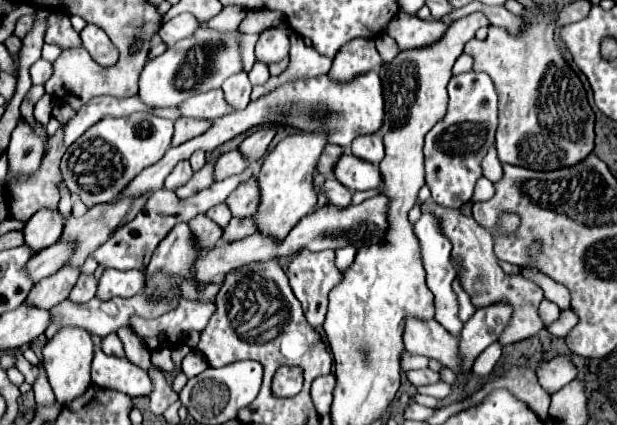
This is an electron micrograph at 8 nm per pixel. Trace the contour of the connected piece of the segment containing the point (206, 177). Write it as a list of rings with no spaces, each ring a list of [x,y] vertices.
[[[206,162],[206,166],[204,166],[202,170],[194,172],[194,176],[190,178],[190,182],[186,182],[186,184],[180,186],[180,188],[176,188],[178,198],[188,198],[188,196],[192,196],[192,194],[196,194],[196,192],[212,186],[212,184],[216,182],[216,180],[212,178],[212,172],[214,172],[214,162]]]

